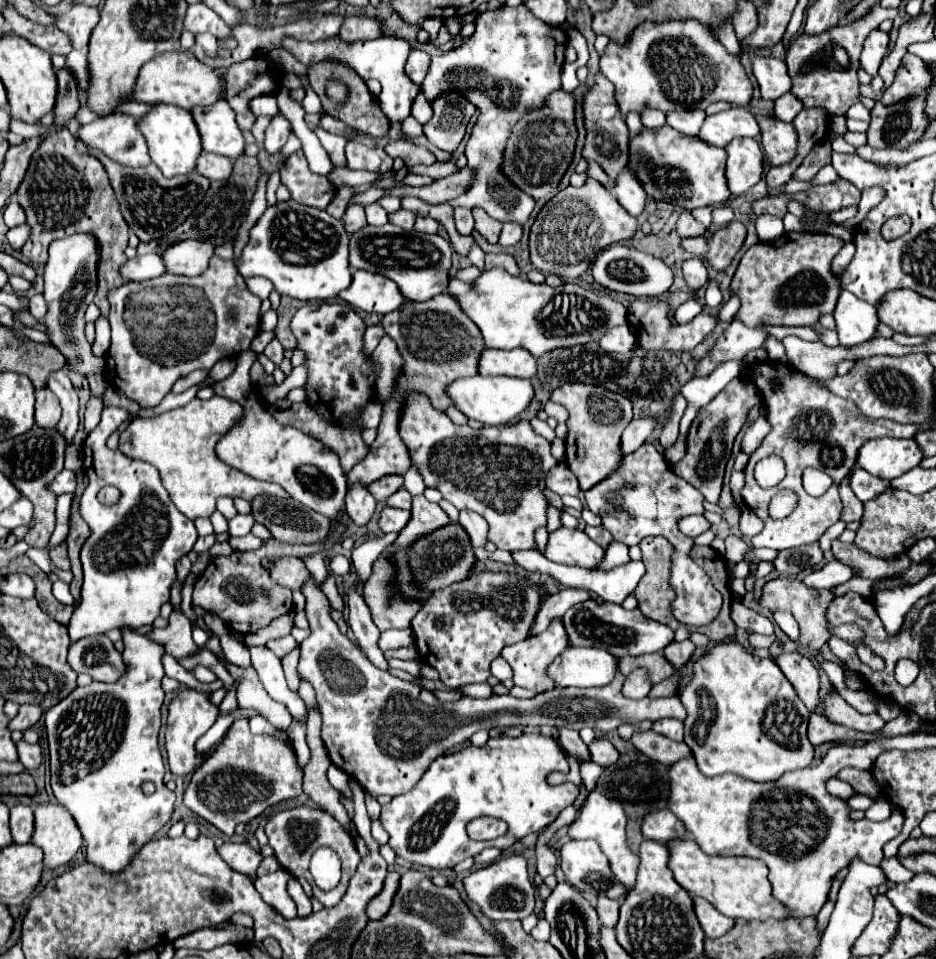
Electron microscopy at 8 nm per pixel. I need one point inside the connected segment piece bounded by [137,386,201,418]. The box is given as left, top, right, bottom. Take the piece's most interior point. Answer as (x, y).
(171, 401)

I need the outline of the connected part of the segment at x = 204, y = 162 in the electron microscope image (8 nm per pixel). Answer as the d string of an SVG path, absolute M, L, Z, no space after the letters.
M203 152L201 158L197 160L197 172L203 174L209 180L225 180L231 174L231 160L225 156L217 156L217 154L209 154Z

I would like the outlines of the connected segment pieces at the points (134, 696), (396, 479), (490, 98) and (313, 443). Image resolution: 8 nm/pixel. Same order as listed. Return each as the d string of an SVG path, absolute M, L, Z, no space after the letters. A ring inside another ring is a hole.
M121 628L121 632L123 632L123 642L125 642L125 650L123 650L125 674L117 682L91 682L89 686L77 686L69 694L69 698L63 698L57 706L53 706L45 712L45 726L47 726L47 738L49 738L49 750L51 750L51 788L53 788L53 794L73 814L73 818L75 818L75 822L77 822L77 826L83 834L87 862L101 868L107 874L117 874L117 872L125 870L131 864L131 860L141 850L141 846L151 842L153 836L171 820L173 804L175 804L175 794L171 790L167 790L165 784L163 784L165 766L163 766L159 746L157 746L157 734L159 734L159 724L161 724L161 712L159 710L161 710L161 704L163 704L163 690L161 690L161 678L163 678L161 656L163 656L163 648L157 642L151 642L147 636L131 632L129 628ZM143 782L153 782L157 786L157 794L145 794L141 790Z
M389 474L389 476L383 476L383 478L375 480L375 482L371 482L371 484L369 484L369 490L371 490L371 494L377 498L377 502L383 504L385 498L389 498L389 494L397 492L401 486L403 486L403 476L399 476L399 474Z
M521 4L517 8L501 6L493 12L477 14L475 32L471 34L469 40L465 40L461 46L449 50L447 54L431 58L429 74L427 74L425 82L421 84L421 92L427 98L427 102L433 102L435 98L439 98L441 94L447 94L451 90L457 90L469 102L473 102L475 108L479 108L479 126L473 126L471 144L467 144L465 156L469 160L467 166L481 166L481 178L477 178L477 182L473 182L473 190L469 190L469 194L463 194L461 198L455 198L453 202L449 202L451 206L467 206L467 208L479 206L491 218L495 218L499 222L515 222L521 226L529 220L529 216L535 208L535 200L521 194L521 190L517 190L501 174L501 168L499 168L501 150L505 148L505 142L509 138L509 130L513 128L513 122L517 122L517 118L521 118L521 114L525 114L525 110L541 106L541 102L545 102L545 98L551 94L551 90L561 88L561 68L563 68L561 64L565 62L565 56L563 56L565 48L567 48L567 32L561 26L551 26L551 24L541 22L539 18L529 14L529 10L525 10L525 6Z
M249 348L245 350L239 360L233 374L221 382L213 384L213 392L217 396L227 396L231 400L239 400L245 406L243 420L229 432L225 438L221 438L221 444L217 444L217 454L223 458L225 464L249 474L255 480L275 482L279 484L293 500L309 506L311 510L323 514L329 518L331 528L327 534L327 540L323 544L321 552L315 552L311 556L303 556L307 570L317 578L319 584L329 574L327 560L331 554L331 548L335 542L339 542L347 530L347 512L345 512L345 494L347 494L347 478L343 474L343 468L339 464L339 456L317 442L315 438L303 434L301 430L293 426L279 424L267 408L263 408L253 396L249 396L249 390L253 388L249 380L249 368L257 360L257 354Z

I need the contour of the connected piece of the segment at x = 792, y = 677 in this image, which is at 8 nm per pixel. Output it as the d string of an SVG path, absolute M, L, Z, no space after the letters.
M799 652L781 654L775 662L785 674L785 678L791 682L807 710L813 712L819 704L819 674L813 662Z

